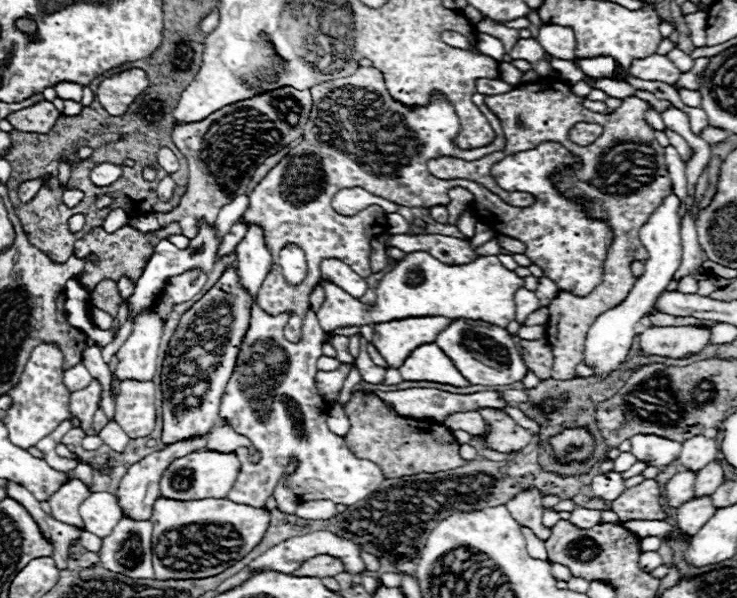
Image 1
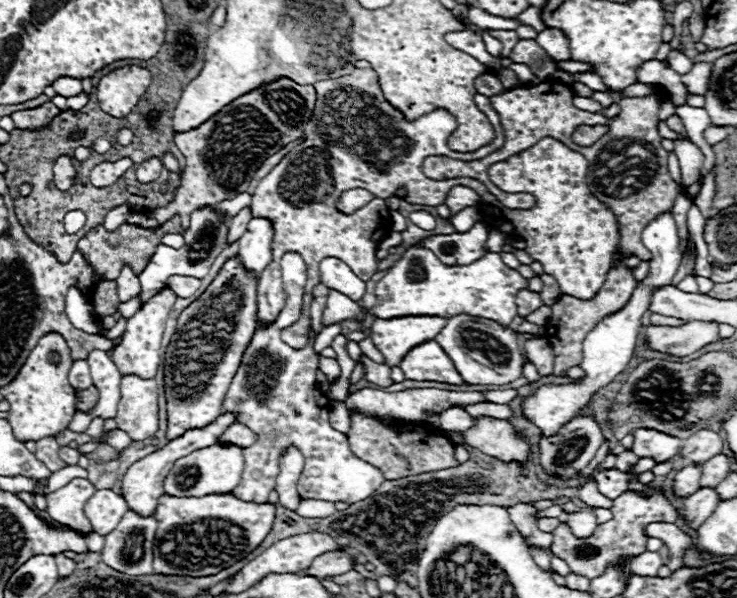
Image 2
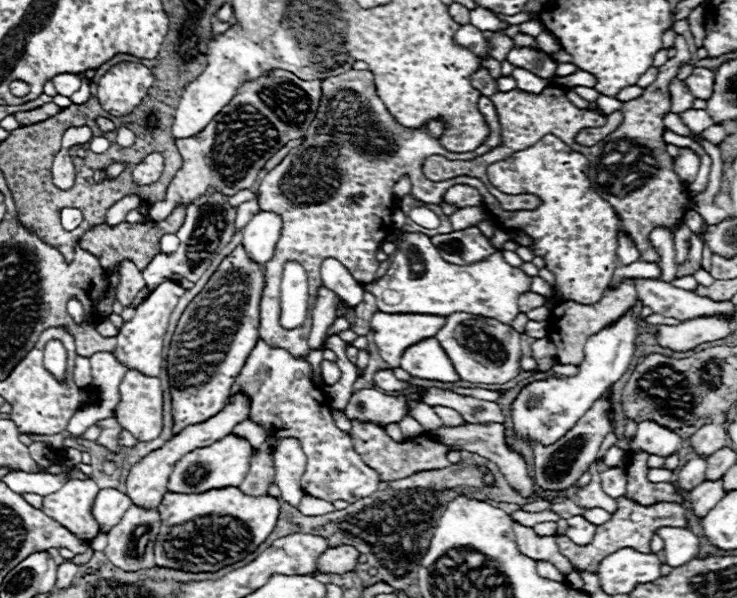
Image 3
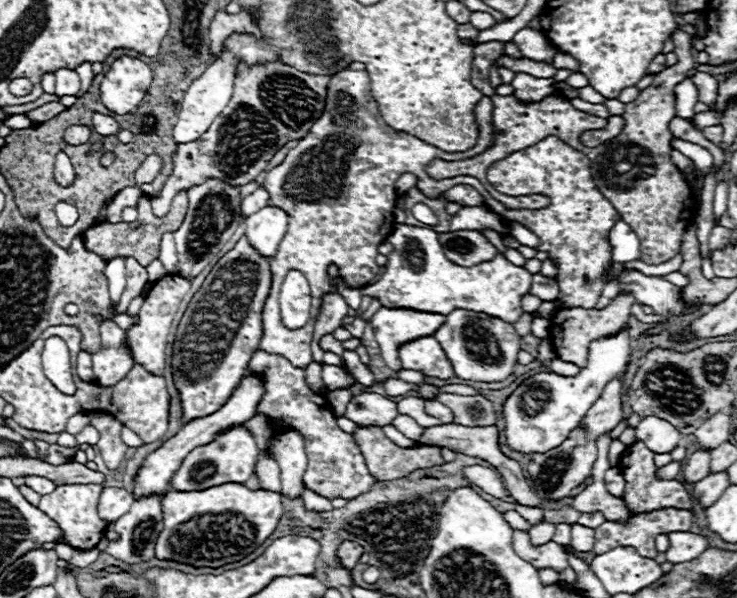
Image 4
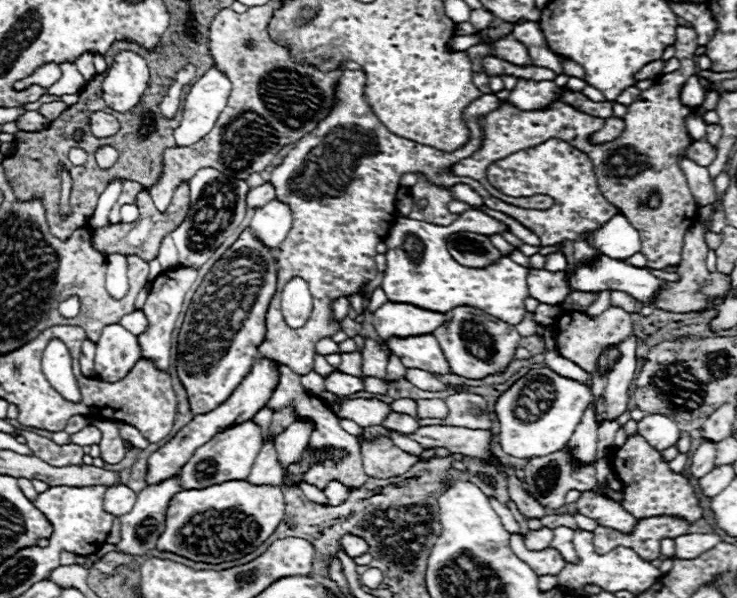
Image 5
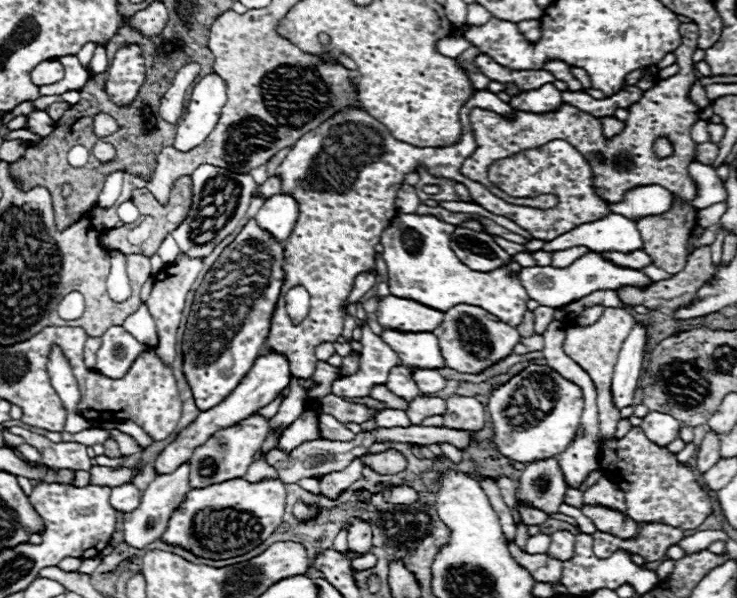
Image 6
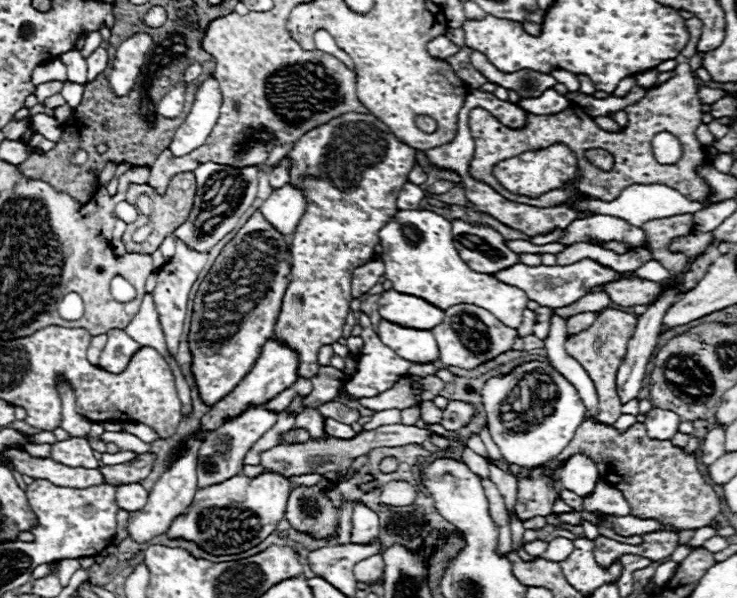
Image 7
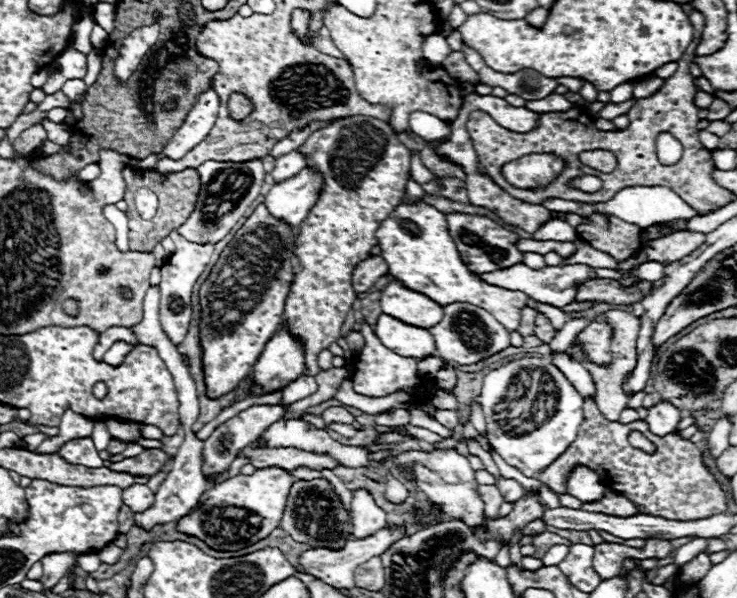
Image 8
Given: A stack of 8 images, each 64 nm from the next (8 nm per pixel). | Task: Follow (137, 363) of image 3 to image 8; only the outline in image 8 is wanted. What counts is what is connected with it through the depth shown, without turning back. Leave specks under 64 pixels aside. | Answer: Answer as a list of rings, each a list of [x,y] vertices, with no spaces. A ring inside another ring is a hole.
[[[172,230],[170,238],[176,244],[176,252],[160,266],[160,274],[162,274],[162,280],[158,284],[158,288],[160,288],[160,324],[166,332],[166,336],[170,338],[170,342],[174,346],[178,346],[186,336],[190,316],[192,316],[192,308],[190,308],[192,286],[198,280],[198,276],[202,274],[202,270],[206,268],[206,264],[210,262],[210,254],[214,250],[214,244],[194,246],[192,242],[186,242],[184,238],[180,238],[180,234],[176,234],[176,230]]]

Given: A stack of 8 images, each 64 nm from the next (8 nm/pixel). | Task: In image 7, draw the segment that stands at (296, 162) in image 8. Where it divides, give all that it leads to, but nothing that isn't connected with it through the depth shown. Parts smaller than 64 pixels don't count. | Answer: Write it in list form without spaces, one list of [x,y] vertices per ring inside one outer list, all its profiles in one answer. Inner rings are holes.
[[[282,160],[278,168],[274,168],[270,174],[268,174],[268,180],[270,180],[270,188],[282,188],[286,182],[288,182],[288,160]]]

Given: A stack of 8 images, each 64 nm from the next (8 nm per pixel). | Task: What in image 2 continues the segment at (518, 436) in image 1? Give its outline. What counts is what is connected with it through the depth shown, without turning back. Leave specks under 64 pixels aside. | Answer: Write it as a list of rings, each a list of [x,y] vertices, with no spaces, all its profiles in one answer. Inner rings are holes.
[[[482,416],[478,424],[464,434],[464,440],[460,440],[458,432],[446,432],[456,444],[468,444],[478,448],[480,452],[500,458],[504,462],[518,460],[524,462],[530,442],[526,436],[520,436],[516,428],[510,424],[510,420],[500,420],[500,418],[490,418]]]

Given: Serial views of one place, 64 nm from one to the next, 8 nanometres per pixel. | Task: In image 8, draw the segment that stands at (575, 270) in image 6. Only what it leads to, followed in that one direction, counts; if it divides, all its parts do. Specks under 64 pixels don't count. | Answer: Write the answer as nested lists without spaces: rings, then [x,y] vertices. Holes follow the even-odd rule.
[[[516,264],[516,266],[510,266],[508,270],[496,270],[492,274],[482,274],[482,278],[488,282],[488,284],[494,284],[494,286],[504,286],[508,290],[520,290],[524,292],[528,298],[536,300],[536,302],[542,302],[542,304],[550,304],[550,306],[556,306],[556,308],[562,308],[570,302],[574,302],[576,294],[578,294],[578,288],[586,282],[586,280],[592,280],[592,278],[598,278],[596,268],[588,266],[588,264],[572,264],[572,266],[544,266],[540,270],[532,270],[528,268],[526,264]]]

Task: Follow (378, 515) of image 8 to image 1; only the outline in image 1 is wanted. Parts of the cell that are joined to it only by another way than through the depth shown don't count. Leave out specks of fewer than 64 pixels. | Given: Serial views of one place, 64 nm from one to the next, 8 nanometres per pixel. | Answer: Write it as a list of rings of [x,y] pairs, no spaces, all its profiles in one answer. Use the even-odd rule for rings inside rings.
[[[320,554],[320,556],[314,556],[314,558],[306,560],[292,574],[294,576],[318,576],[318,578],[324,578],[324,576],[336,576],[340,572],[344,572],[344,566],[342,566],[342,562],[338,558],[330,558],[326,554]]]

